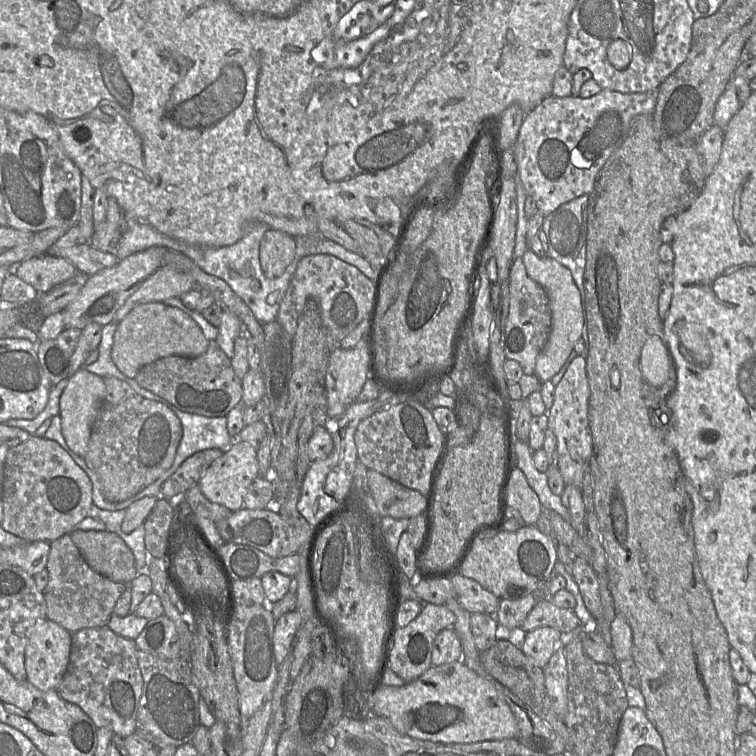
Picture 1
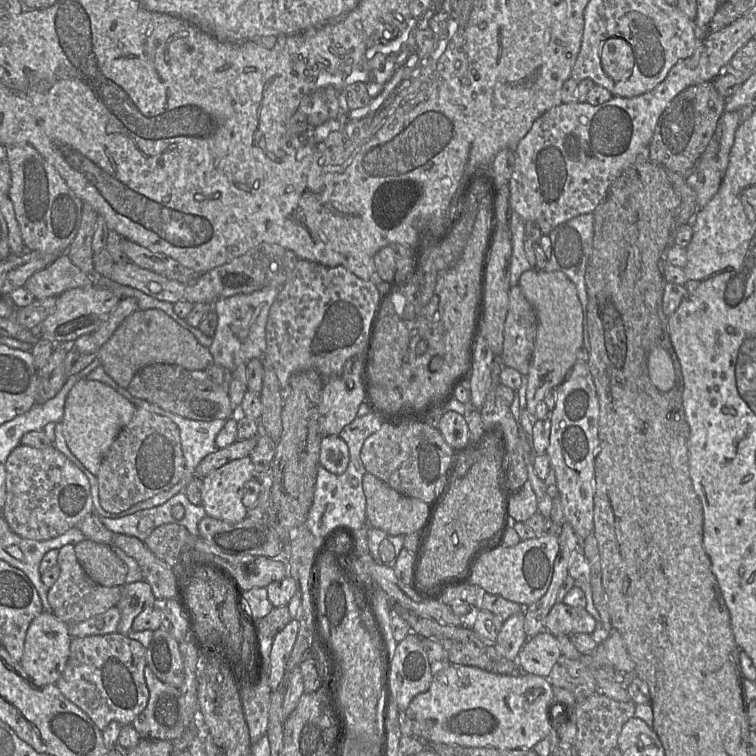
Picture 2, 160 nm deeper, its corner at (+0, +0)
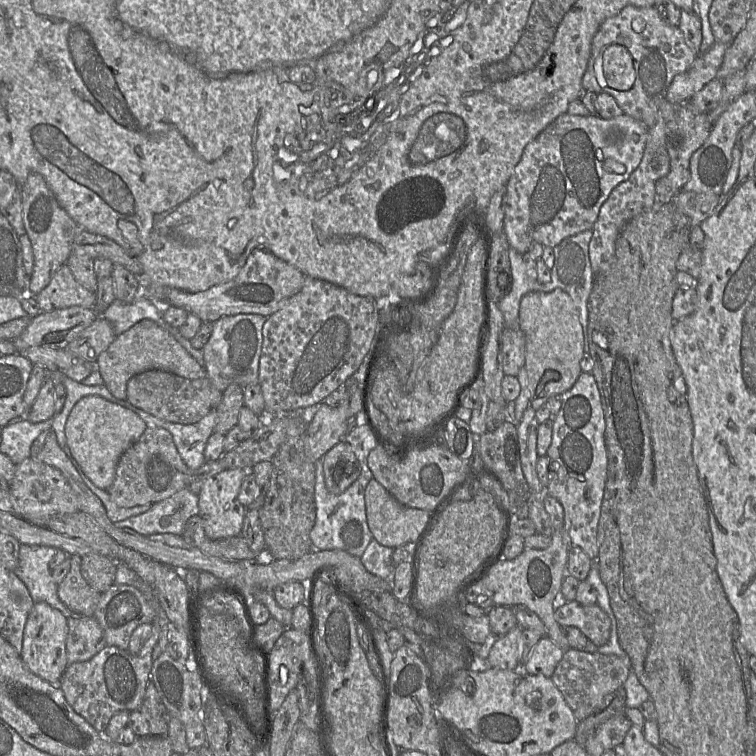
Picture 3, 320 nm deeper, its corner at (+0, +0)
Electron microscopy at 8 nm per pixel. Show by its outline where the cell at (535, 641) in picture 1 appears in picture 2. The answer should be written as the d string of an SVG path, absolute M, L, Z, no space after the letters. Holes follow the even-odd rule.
M544 630L527 639L518 654L518 662L524 673L548 677L561 655L556 636Z

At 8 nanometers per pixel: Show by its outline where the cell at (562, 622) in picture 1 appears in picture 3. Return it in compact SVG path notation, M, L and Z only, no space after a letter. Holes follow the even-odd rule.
M568 601L554 611L560 626L577 627L595 646L607 643L611 633L608 615L597 605Z

